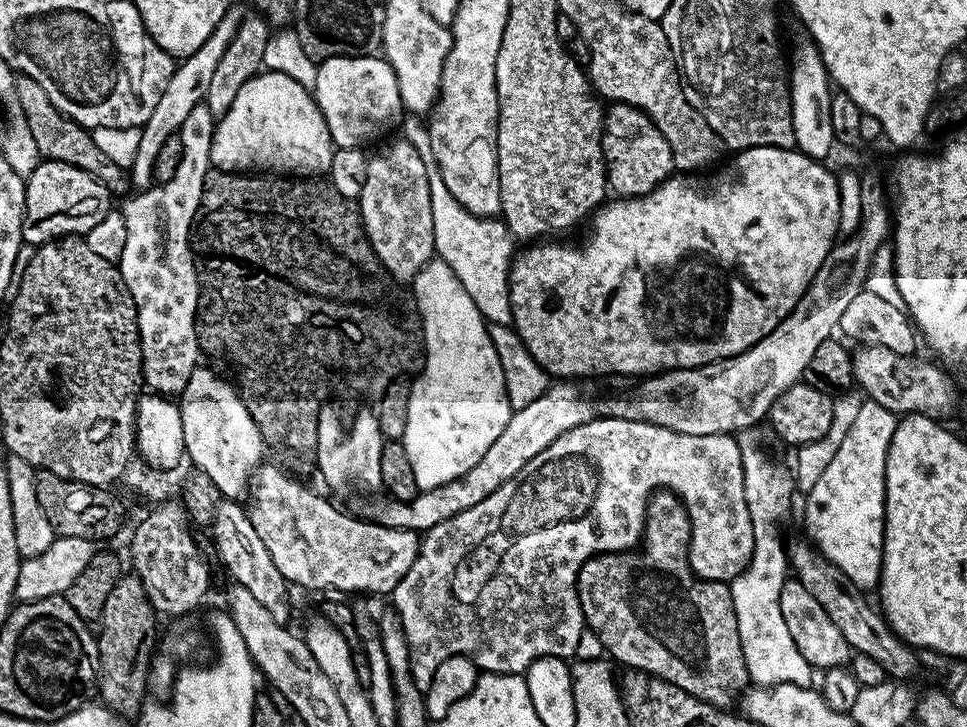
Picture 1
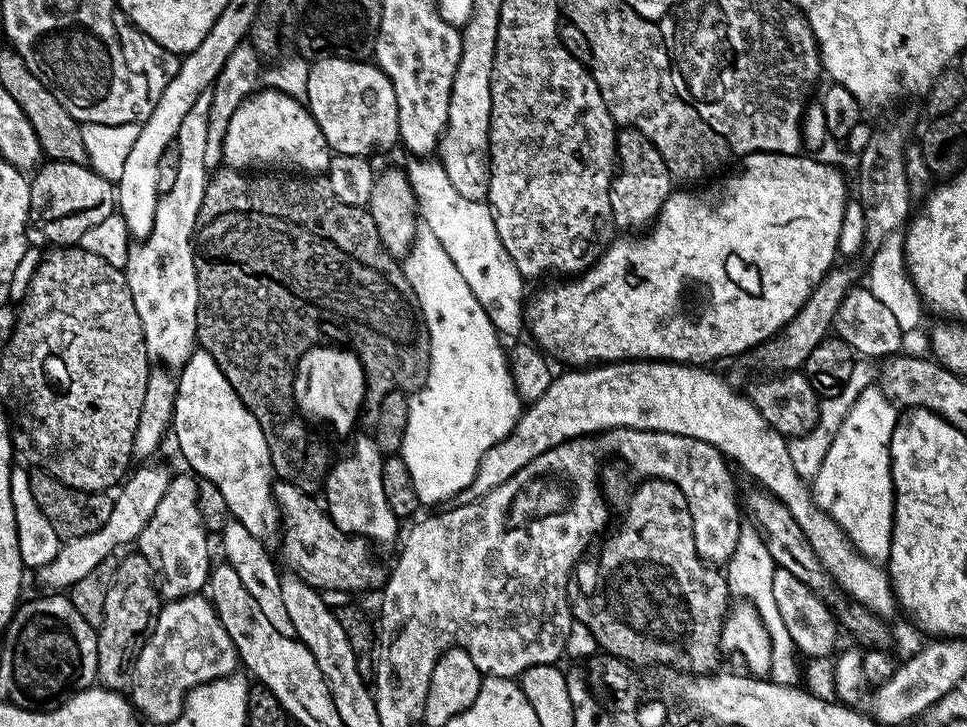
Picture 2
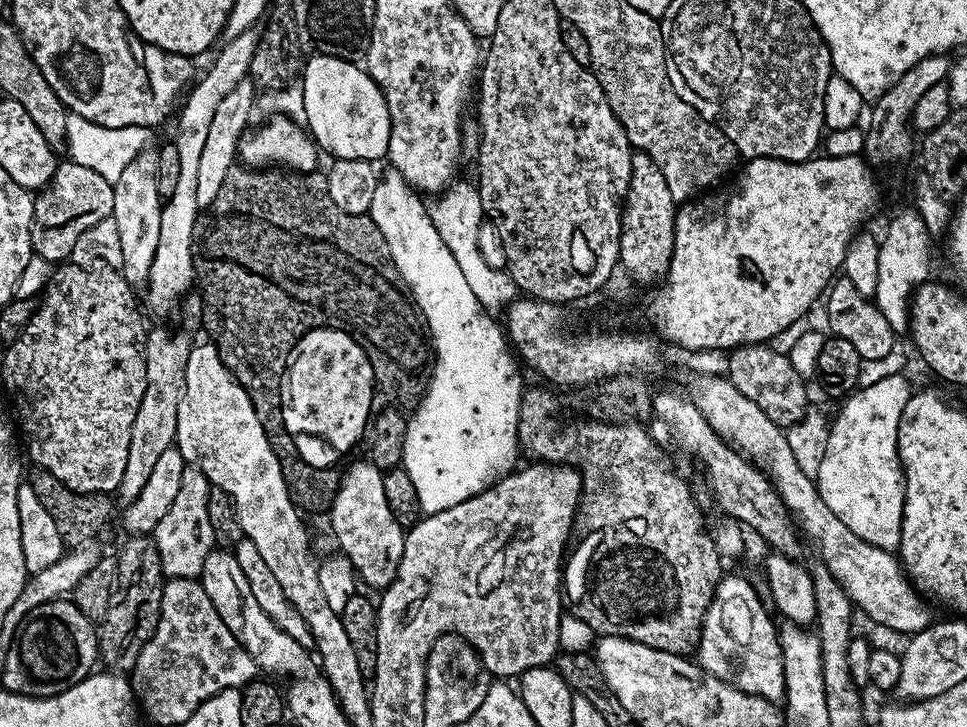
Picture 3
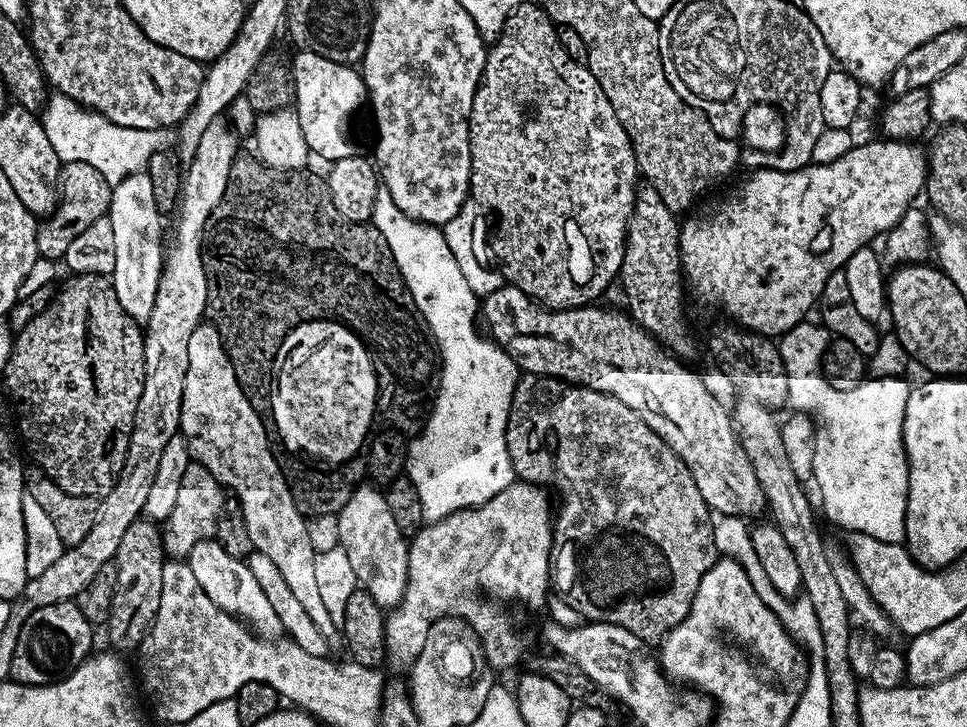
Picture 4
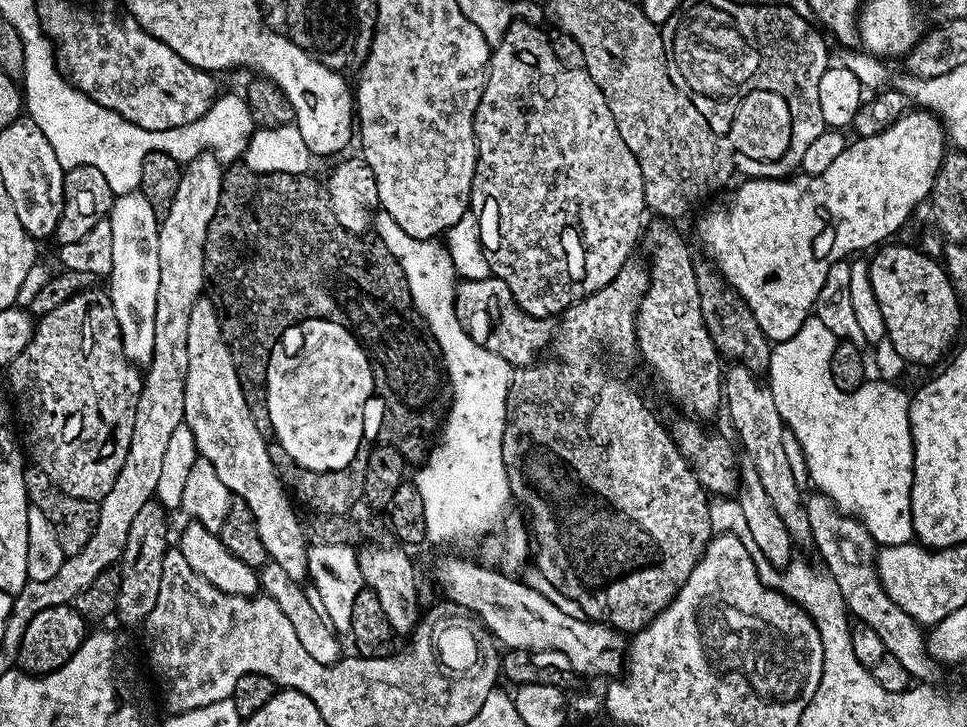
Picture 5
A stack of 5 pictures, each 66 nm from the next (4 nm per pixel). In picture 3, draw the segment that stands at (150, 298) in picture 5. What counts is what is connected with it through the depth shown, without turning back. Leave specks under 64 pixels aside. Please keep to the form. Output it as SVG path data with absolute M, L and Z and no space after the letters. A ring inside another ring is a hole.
M152 150L140 152L114 185L114 210L112 217L118 222L118 238L122 242L122 271L128 283L143 285L150 274L150 262L154 262L154 250L158 248L160 233L160 210L162 201L156 181L156 157Z

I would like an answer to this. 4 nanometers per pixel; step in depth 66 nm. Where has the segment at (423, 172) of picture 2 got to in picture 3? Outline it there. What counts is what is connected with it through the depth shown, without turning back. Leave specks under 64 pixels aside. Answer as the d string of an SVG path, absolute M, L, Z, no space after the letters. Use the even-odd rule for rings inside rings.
M452 186L439 197L435 205L431 205L432 222L442 234L442 242L454 254L466 283L474 290L474 298L484 308L489 310L503 309L517 299L518 289L509 273L503 268L491 268L486 257L480 253L480 219L485 219L486 213L480 207L480 193L475 187L456 188Z

